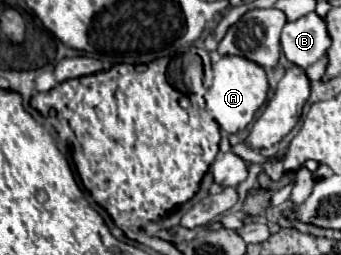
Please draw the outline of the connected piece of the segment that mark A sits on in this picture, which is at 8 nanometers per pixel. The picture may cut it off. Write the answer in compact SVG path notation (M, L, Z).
M237 55L221 57L213 65L213 85L207 97L207 113L219 123L223 131L227 133L243 131L253 121L259 107L267 101L267 91L269 91L269 83L263 67Z

